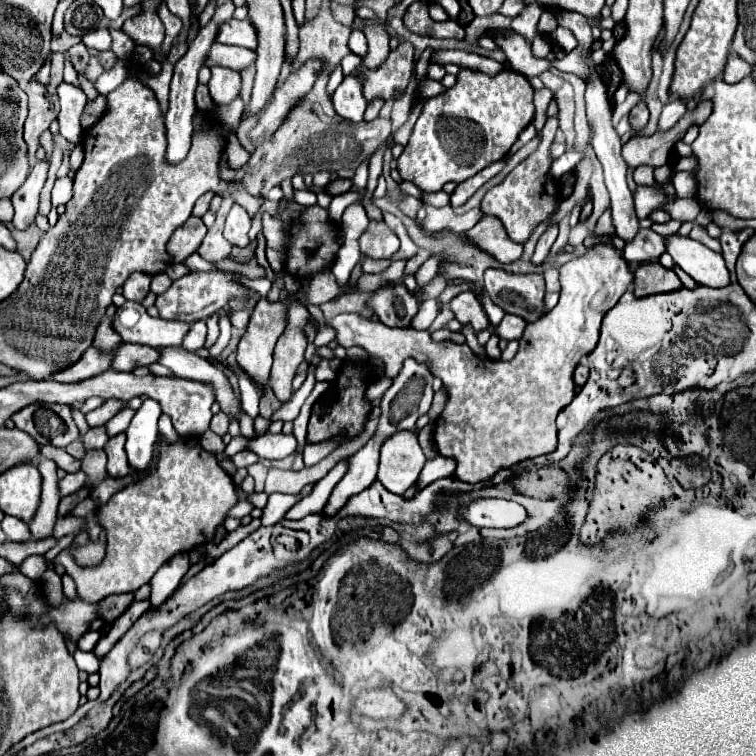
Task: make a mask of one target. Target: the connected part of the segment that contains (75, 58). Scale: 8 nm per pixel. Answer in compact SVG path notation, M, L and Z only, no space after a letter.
M77 43L77 45L73 45L73 47L67 51L67 57L71 59L71 63L75 65L77 71L85 71L91 55L89 55L89 51L87 51L87 47L85 47L83 43Z

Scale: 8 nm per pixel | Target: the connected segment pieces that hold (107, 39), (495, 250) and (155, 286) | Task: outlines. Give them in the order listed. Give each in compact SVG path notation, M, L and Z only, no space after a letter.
M97 28L92 32L85 33L81 41L87 47L93 47L93 49L97 49L97 51L111 50L111 35L107 28Z
M493 215L479 219L479 223L467 231L467 237L471 237L481 249L487 249L487 253L495 255L501 263L511 263L523 253L523 245L509 241L501 219Z
M163 273L163 275L155 275L153 277L153 281L151 281L151 291L153 293L163 293L163 291L167 291L167 287L171 285L171 279L169 279L169 275L167 273Z

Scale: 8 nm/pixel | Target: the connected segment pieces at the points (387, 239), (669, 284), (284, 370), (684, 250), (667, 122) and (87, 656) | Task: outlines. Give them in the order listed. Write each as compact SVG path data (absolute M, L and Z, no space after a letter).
M369 223L359 243L361 243L361 253L373 259L379 259L379 257L389 259L399 249L397 235L389 231L385 223Z
M645 261L645 263L639 263L635 269L635 281L633 281L635 297L675 291L679 289L679 285L681 281L675 275L675 271L663 267L661 263Z
M291 305L289 309L289 323L283 335L275 345L273 355L273 369L271 369L271 387L279 401L291 399L291 381L297 373L299 363L303 361L303 353L307 349L307 335L305 325L309 321L309 311L303 305Z
M673 233L665 237L665 249L673 261L697 283L707 287L725 287L729 283L729 271L723 255L711 251L703 243Z
M673 99L663 107L663 113L659 117L659 127L657 131L667 131L671 129L683 115L687 113L687 101L685 99Z
M75 651L75 663L81 671L87 671L87 673L97 673L99 669L99 659L91 653L83 653L83 651Z

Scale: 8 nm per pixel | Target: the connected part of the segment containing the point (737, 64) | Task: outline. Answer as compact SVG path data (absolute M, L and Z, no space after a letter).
M729 53L727 63L725 63L725 67L723 67L723 79L725 79L727 83L737 83L739 79L747 77L749 73L751 73L751 65L745 63L745 59L741 59L739 55Z

